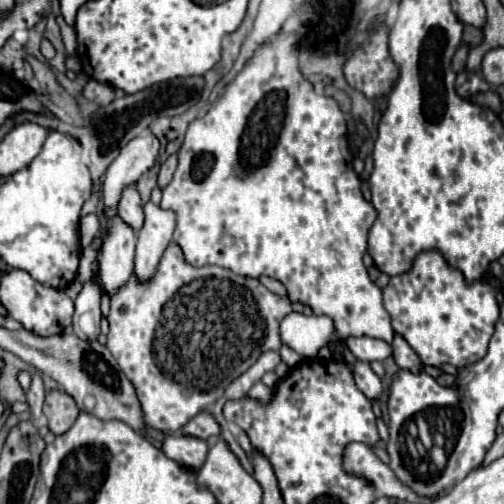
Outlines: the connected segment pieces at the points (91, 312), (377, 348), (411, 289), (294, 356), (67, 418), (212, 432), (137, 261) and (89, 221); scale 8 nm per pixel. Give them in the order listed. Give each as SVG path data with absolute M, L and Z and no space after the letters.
M94 275L82 285L74 301L74 317L72 331L76 337L84 341L94 341L100 335L100 297L102 297L102 281L100 275Z
M348 337L346 341L350 353L364 363L372 361L384 361L386 357L392 355L392 347L386 341L372 339L372 337Z
M424 251L420 253L420 257L416 257L412 271L390 277L390 283L382 289L382 293L384 293L384 307L392 315L392 327L396 335L400 335L418 353L424 365L442 367L450 363L454 367L466 367L480 361L480 357L484 357L488 349L488 341L494 333L494 325L500 317L496 293L486 281L466 283L462 273L452 269L444 261L444 257L440 257L440 253Z
M282 345L282 347L280 347L280 357L282 357L282 361L284 361L284 363L288 363L288 367L294 367L294 365L298 365L298 363L302 361L302 357L300 357L296 351L288 349L286 345Z
M50 391L46 395L46 403L44 403L44 415L48 417L48 429L54 435L62 435L66 433L76 417L78 417L78 407L74 403L72 397L68 397L62 391Z
M198 413L192 421L188 421L188 425L184 425L182 433L206 441L208 437L218 437L220 427L218 427L218 423L214 421L214 417L210 413Z
M154 203L144 205L144 227L138 233L136 257L134 257L134 275L138 281L152 281L156 267L172 241L174 233L174 213L164 211Z
M94 213L80 219L80 245L82 245L82 249L90 247L90 243L94 241L94 237L98 233L100 233L100 223Z

